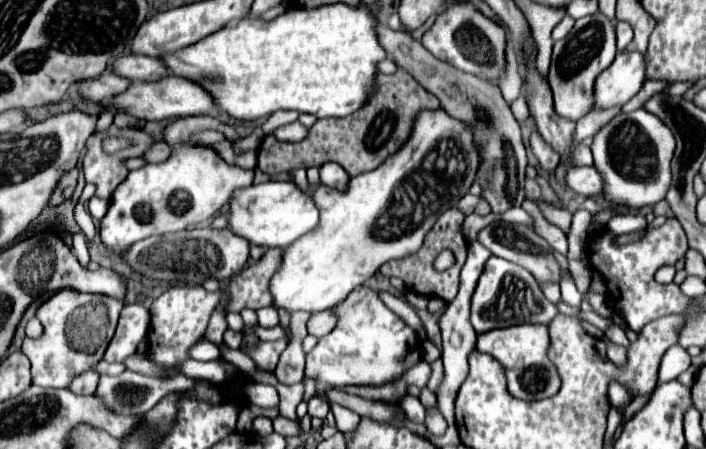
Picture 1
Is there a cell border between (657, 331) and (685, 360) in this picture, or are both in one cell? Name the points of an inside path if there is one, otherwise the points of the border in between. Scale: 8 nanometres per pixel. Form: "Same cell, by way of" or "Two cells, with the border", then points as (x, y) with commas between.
Two cells, with the border (657, 387), (656, 384), (661, 359), (663, 358), (663, 355), (673, 345), (678, 344)

